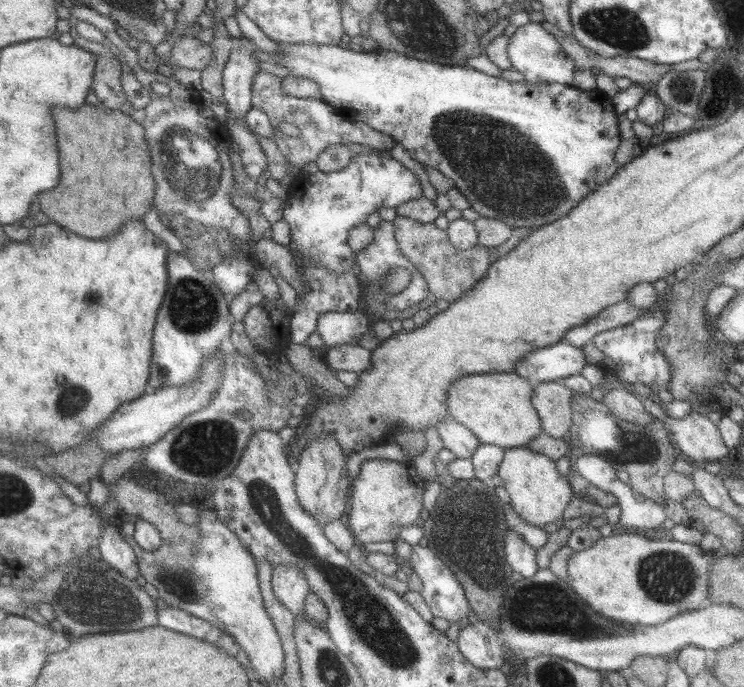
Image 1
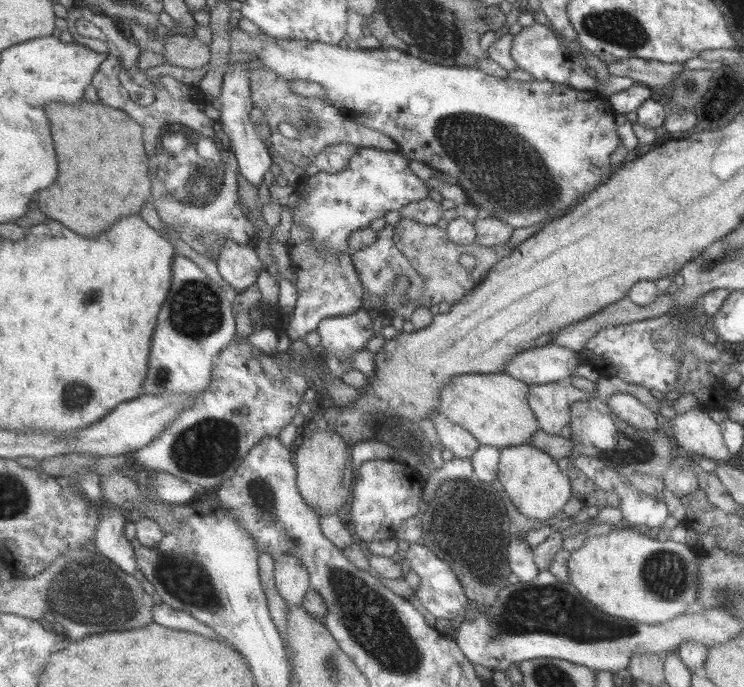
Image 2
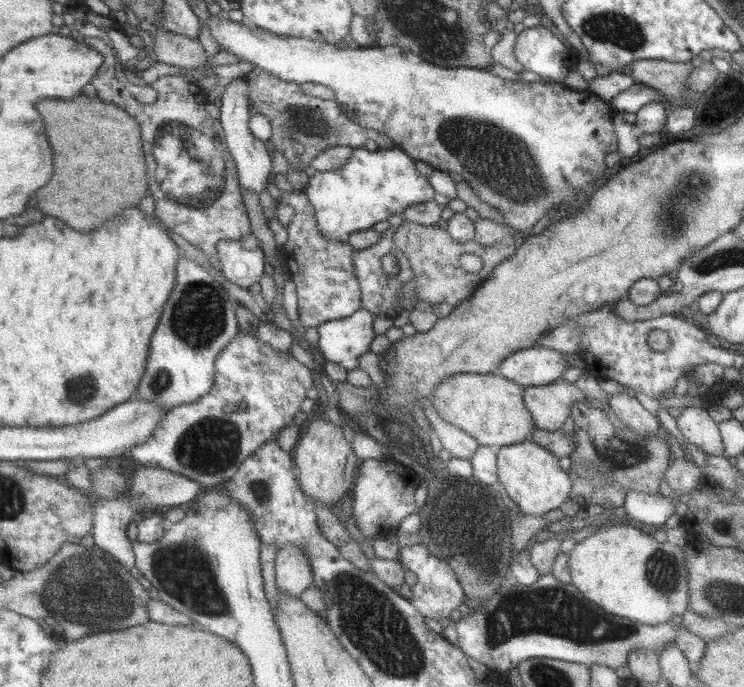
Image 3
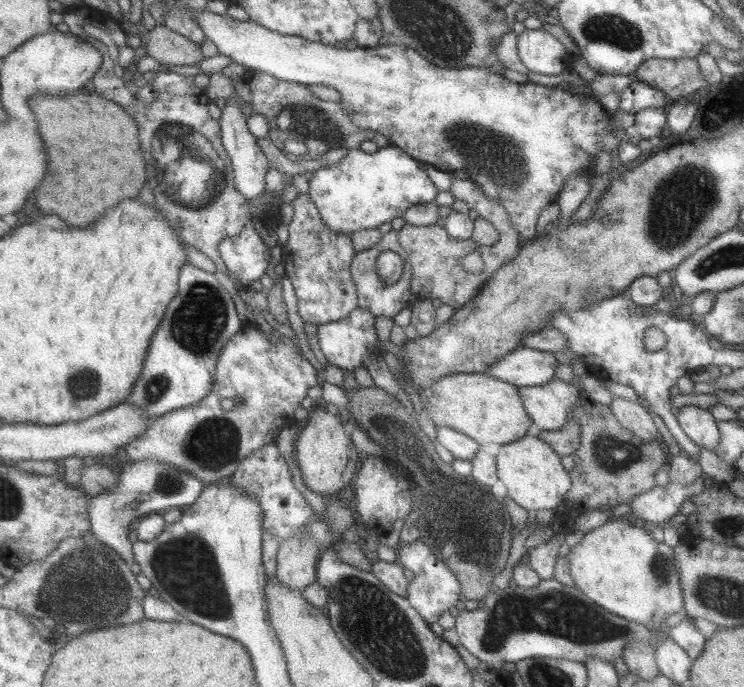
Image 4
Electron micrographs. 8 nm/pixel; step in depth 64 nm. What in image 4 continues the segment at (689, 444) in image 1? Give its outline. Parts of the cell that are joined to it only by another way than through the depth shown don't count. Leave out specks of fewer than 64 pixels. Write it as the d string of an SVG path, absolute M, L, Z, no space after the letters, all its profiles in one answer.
M683 406L677 414L677 424L687 436L687 440L693 442L697 448L715 452L721 434L717 428L717 420L711 418L711 410L697 406Z

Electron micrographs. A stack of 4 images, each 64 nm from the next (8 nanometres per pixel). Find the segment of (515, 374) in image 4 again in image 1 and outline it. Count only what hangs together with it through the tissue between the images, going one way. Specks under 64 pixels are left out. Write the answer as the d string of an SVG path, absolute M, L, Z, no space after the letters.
M557 342L529 352L523 360L519 360L513 374L519 374L531 384L531 388L535 388L541 382L559 382L567 376L579 376L585 366L587 360L579 346Z

